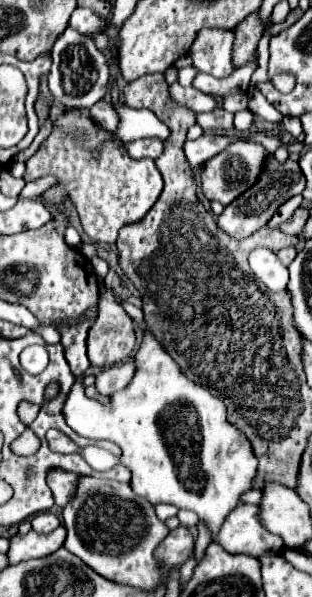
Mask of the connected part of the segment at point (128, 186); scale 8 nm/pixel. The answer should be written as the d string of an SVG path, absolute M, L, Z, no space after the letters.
M77 110L55 120L51 136L41 144L37 154L27 160L23 180L31 182L47 174L59 182L45 194L45 200L61 204L69 198L81 218L85 234L95 244L115 244L119 230L143 220L163 190L163 178L153 160L129 158L127 152L121 150L121 142L111 140L109 132L99 130L87 112Z

